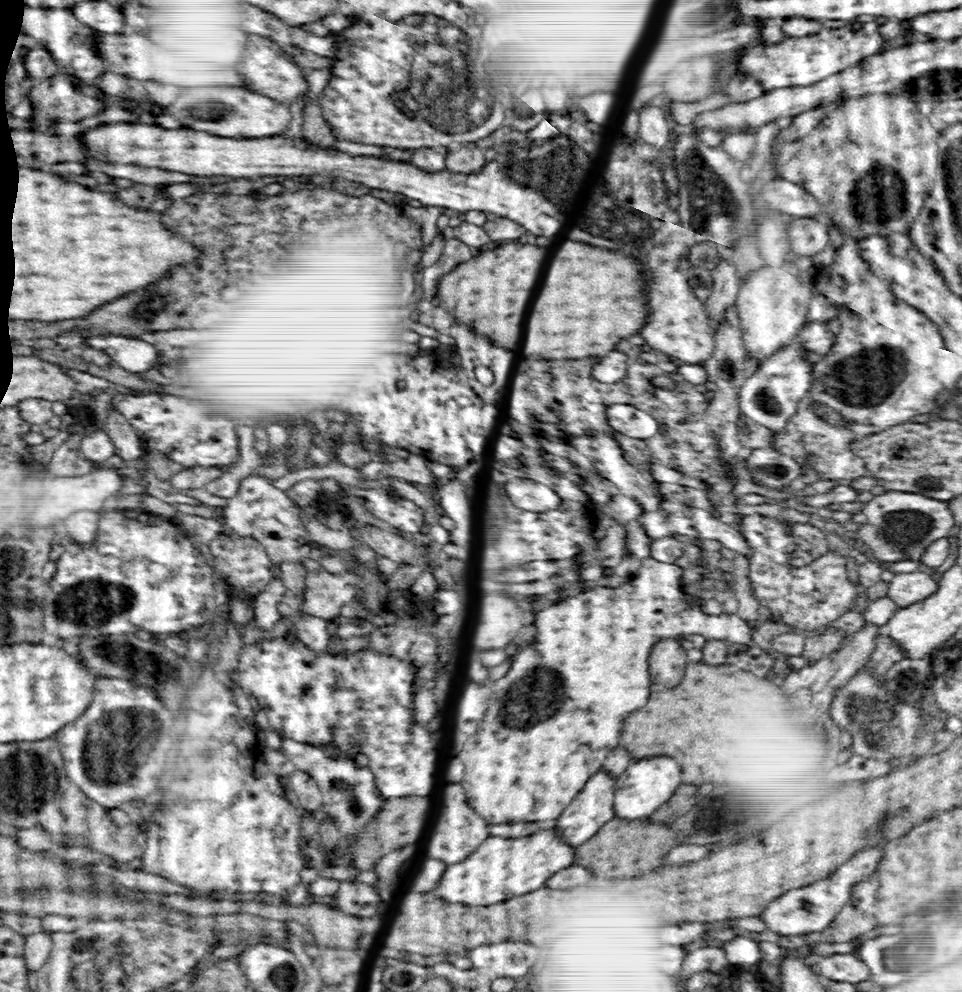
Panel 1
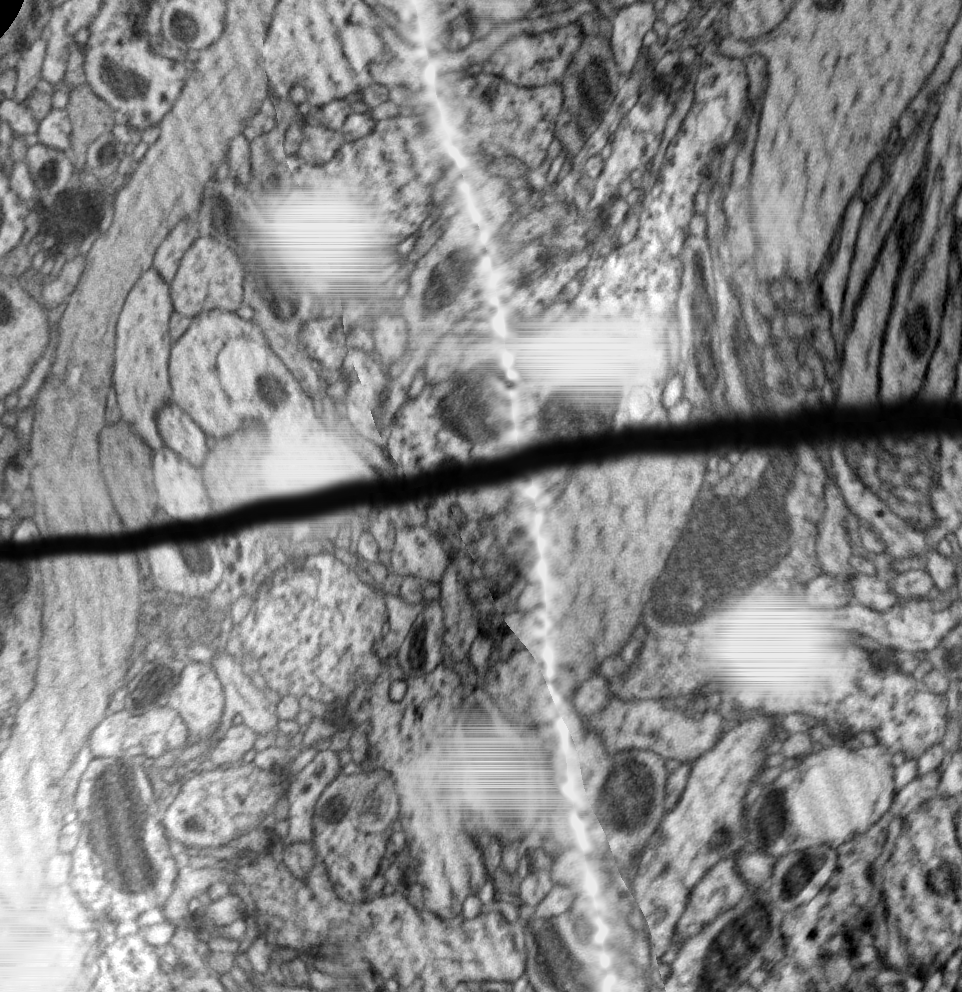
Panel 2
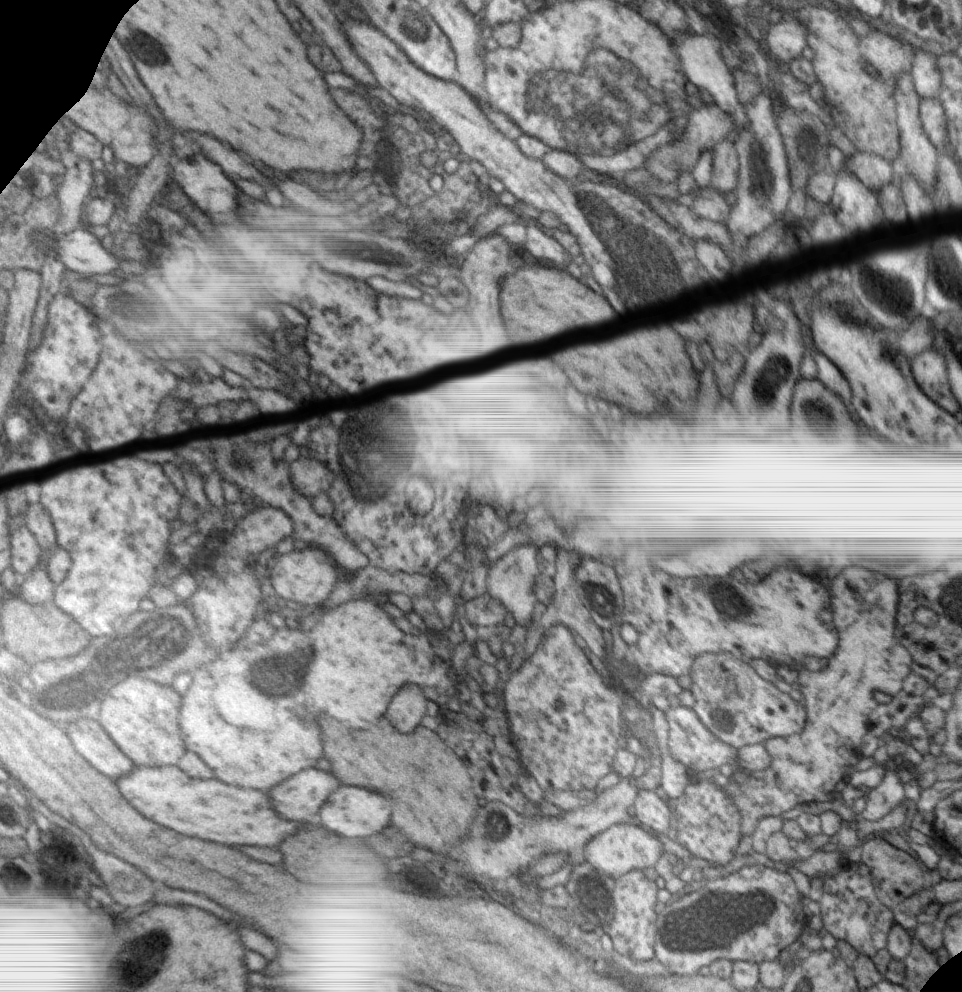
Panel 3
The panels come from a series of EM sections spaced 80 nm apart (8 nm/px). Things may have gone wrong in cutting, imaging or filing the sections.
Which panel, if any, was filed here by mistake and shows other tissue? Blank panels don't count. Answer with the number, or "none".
none

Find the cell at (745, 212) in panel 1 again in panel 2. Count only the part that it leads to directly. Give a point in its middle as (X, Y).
(647, 725)

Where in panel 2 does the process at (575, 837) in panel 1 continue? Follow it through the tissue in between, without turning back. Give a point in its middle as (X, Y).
(180, 433)

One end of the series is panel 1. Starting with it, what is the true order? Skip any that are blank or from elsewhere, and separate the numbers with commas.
1, 3, 2

